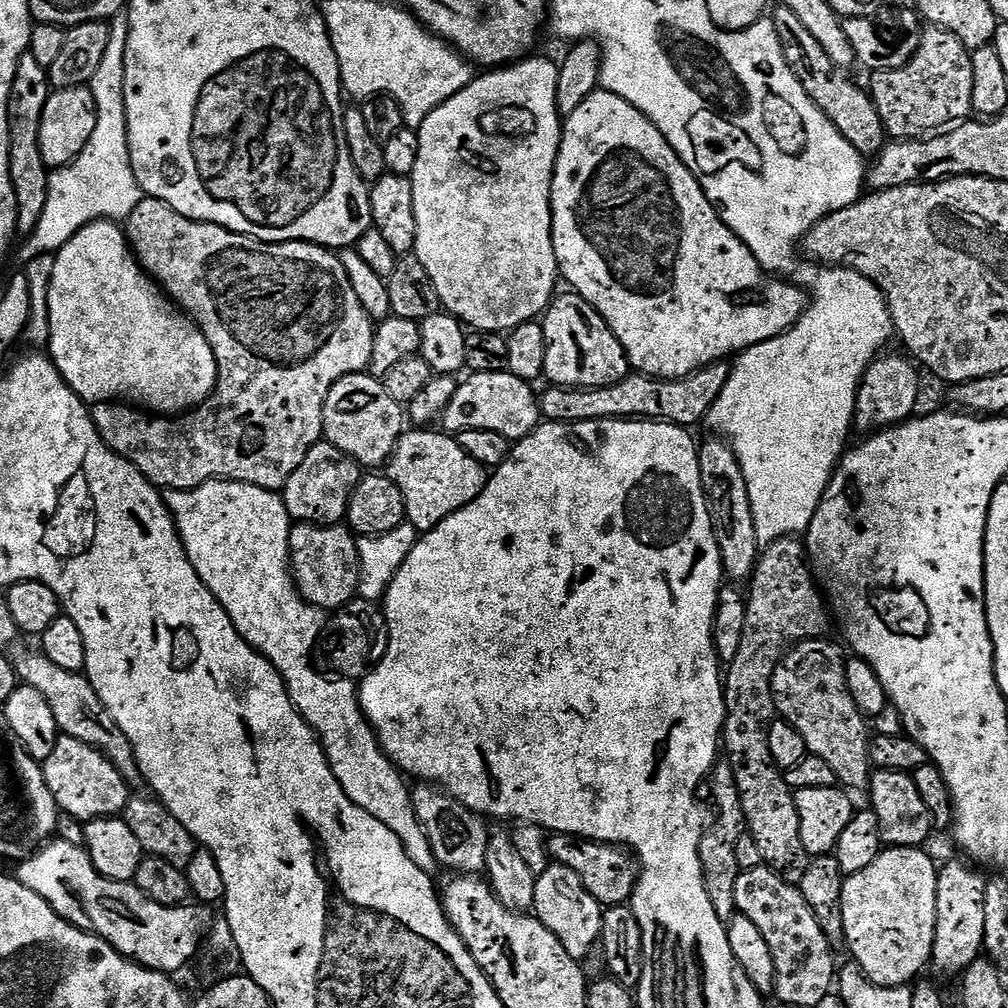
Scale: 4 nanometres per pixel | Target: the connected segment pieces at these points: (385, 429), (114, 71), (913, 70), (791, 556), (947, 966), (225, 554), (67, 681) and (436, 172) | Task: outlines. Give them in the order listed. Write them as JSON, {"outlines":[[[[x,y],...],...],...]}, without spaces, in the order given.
{"outlines":[[[[355,372],[343,376],[330,390],[324,407],[324,435],[323,439],[333,444],[338,450],[346,453],[350,459],[368,470],[376,470],[379,464],[387,465],[392,458],[402,433],[406,428],[406,412],[401,404],[394,402],[390,394],[386,394],[383,383],[377,377],[364,372]]],[[[127,15],[111,17],[110,27],[110,42],[106,42],[106,54],[102,54],[102,63],[98,65],[98,70],[94,70],[94,78],[90,85],[94,94],[94,102],[96,103],[96,125],[94,126],[94,134],[90,138],[90,142],[86,142],[86,146],[82,150],[82,154],[78,154],[78,158],[73,160],[65,168],[57,168],[49,175],[48,178],[48,193],[46,194],[46,210],[42,210],[42,218],[38,222],[38,226],[33,232],[27,233],[24,245],[20,248],[21,265],[27,266],[34,258],[38,258],[42,254],[55,254],[59,252],[62,245],[70,242],[70,238],[78,230],[82,230],[87,224],[93,224],[95,220],[111,220],[113,222],[127,221],[128,216],[134,210],[134,206],[138,206],[138,202],[142,199],[142,193],[138,186],[138,178],[134,178],[134,170],[130,166],[130,150],[128,149],[128,123],[126,122],[126,110],[124,109],[124,78],[126,76],[126,42],[128,41],[128,18]]],[[[941,28],[923,29],[918,50],[898,70],[871,73],[870,95],[892,140],[918,140],[939,133],[973,115],[972,52],[957,36]]],[[[787,536],[775,540],[761,551],[752,571],[750,581],[752,593],[747,593],[748,609],[746,626],[742,630],[742,642],[734,662],[727,665],[724,681],[724,731],[722,733],[722,752],[726,763],[732,768],[736,788],[740,791],[740,805],[744,811],[746,830],[758,842],[764,864],[771,868],[788,884],[799,885],[802,874],[808,868],[810,857],[802,846],[802,834],[798,830],[798,810],[793,789],[784,780],[784,772],[777,768],[774,758],[770,758],[768,726],[777,715],[776,703],[772,697],[774,670],[784,659],[789,648],[801,644],[803,640],[818,640],[825,635],[830,624],[830,612],[825,597],[818,587],[818,581],[810,567],[805,545],[799,539]]],[[[960,860],[950,861],[938,872],[938,918],[934,926],[934,946],[930,968],[940,976],[959,977],[974,961],[981,959],[984,952],[986,876],[975,872],[980,870],[973,867],[971,863]]],[[[221,478],[208,480],[197,488],[165,491],[163,498],[177,530],[180,531],[180,541],[186,550],[186,558],[190,558],[190,566],[194,566],[198,578],[202,578],[210,594],[218,598],[222,610],[226,610],[230,622],[234,622],[242,639],[278,670],[292,699],[292,705],[316,733],[316,738],[330,762],[330,770],[334,770],[334,778],[338,778],[346,798],[350,798],[354,806],[366,810],[366,814],[374,814],[374,818],[378,818],[378,822],[382,822],[386,830],[398,834],[398,842],[402,842],[414,866],[418,866],[423,872],[435,873],[438,865],[434,850],[430,850],[426,830],[422,830],[422,822],[418,822],[414,814],[409,785],[404,785],[405,777],[380,748],[376,733],[364,717],[357,681],[343,678],[327,680],[308,665],[308,655],[317,647],[326,620],[321,609],[300,597],[296,584],[292,581],[292,569],[288,562],[288,531],[292,529],[294,521],[286,510],[283,495],[271,488],[259,488],[253,484]]],[[[17,647],[15,649],[17,652],[11,653],[10,656],[17,681],[21,685],[38,690],[38,694],[42,694],[42,698],[46,698],[46,706],[50,706],[51,712],[54,713],[57,729],[63,735],[78,738],[82,742],[94,746],[99,752],[103,752],[104,757],[116,767],[118,774],[122,774],[129,789],[136,790],[140,787],[143,789],[146,781],[136,761],[134,750],[130,746],[126,734],[122,734],[118,722],[114,722],[114,718],[110,718],[106,706],[102,706],[87,675],[62,670],[62,666],[54,666],[54,662],[50,662],[50,658],[46,658],[43,651],[31,652],[28,648],[19,648]]],[[[532,54],[532,55],[529,55],[529,56],[528,56],[528,57],[527,57],[527,58],[525,58],[525,59],[522,59],[522,60],[518,60],[518,61],[515,61],[515,62],[513,62],[513,63],[511,63],[511,64],[509,64],[509,65],[507,65],[507,66],[505,66],[505,67],[502,67],[502,68],[498,68],[498,69],[495,69],[495,70],[488,70],[488,71],[485,71],[485,72],[484,72],[484,73],[483,73],[483,74],[480,74],[480,75],[484,75],[484,76],[480,76],[480,75],[477,75],[477,76],[476,76],[476,77],[475,77],[475,78],[473,78],[473,80],[471,80],[471,81],[470,81],[470,82],[469,82],[469,83],[468,83],[468,84],[467,84],[467,85],[466,85],[466,87],[464,87],[464,89],[462,89],[462,91],[460,91],[460,92],[459,92],[459,93],[458,93],[458,94],[454,94],[454,98],[450,98],[450,99],[449,99],[449,100],[447,100],[447,101],[446,101],[446,102],[442,102],[442,103],[441,103],[441,104],[440,104],[440,105],[438,105],[438,106],[437,106],[437,107],[436,107],[436,108],[435,108],[435,110],[434,110],[434,111],[433,111],[433,112],[431,112],[431,114],[430,114],[430,115],[428,115],[428,117],[427,117],[427,118],[426,118],[426,122],[422,122],[422,126],[421,126],[421,127],[420,127],[420,128],[419,128],[419,129],[418,129],[418,131],[419,131],[419,133],[420,133],[420,137],[419,137],[419,138],[418,138],[418,162],[414,162],[414,170],[413,170],[413,171],[412,171],[412,175],[411,175],[411,177],[410,177],[410,179],[411,179],[411,181],[412,181],[412,189],[413,189],[413,190],[414,190],[414,218],[415,218],[415,219],[416,219],[416,247],[415,247],[415,249],[414,249],[414,254],[415,254],[415,255],[416,255],[416,257],[417,257],[417,258],[418,258],[418,259],[419,259],[419,260],[420,260],[420,261],[421,261],[421,262],[422,262],[422,266],[426,266],[426,274],[430,274],[430,282],[434,282],[434,290],[438,290],[438,298],[439,298],[439,299],[440,299],[440,303],[441,303],[441,305],[443,305],[443,307],[444,307],[444,308],[445,308],[445,309],[447,309],[447,311],[448,311],[448,312],[449,312],[449,313],[451,313],[451,315],[453,315],[453,316],[455,316],[455,317],[456,317],[456,319],[457,319],[457,320],[459,320],[459,321],[460,321],[460,323],[461,323],[461,324],[463,324],[463,325],[465,325],[465,326],[467,326],[467,327],[468,327],[468,328],[469,328],[469,329],[472,329],[472,330],[475,330],[475,331],[478,331],[478,332],[498,332],[498,333],[501,333],[501,334],[507,334],[507,333],[509,333],[509,332],[511,332],[511,331],[512,331],[512,329],[513,329],[513,328],[517,328],[517,327],[518,327],[518,326],[519,326],[519,324],[524,324],[524,323],[526,323],[526,322],[527,322],[527,320],[535,320],[535,319],[537,319],[537,317],[539,317],[539,316],[540,316],[540,315],[541,315],[541,313],[543,313],[543,312],[544,312],[544,311],[545,311],[545,309],[547,309],[547,307],[548,307],[548,305],[549,305],[549,304],[551,304],[551,303],[552,303],[552,301],[553,301],[553,299],[554,299],[554,293],[555,293],[555,292],[556,292],[556,291],[557,291],[557,289],[556,289],[556,290],[555,290],[555,288],[556,288],[556,280],[557,280],[557,284],[558,284],[558,277],[559,277],[559,276],[560,276],[560,263],[558,263],[558,261],[556,261],[556,255],[555,255],[555,254],[554,254],[554,242],[553,242],[553,241],[552,241],[552,179],[553,179],[553,178],[554,178],[554,170],[555,170],[555,169],[556,169],[556,159],[557,159],[557,158],[558,158],[558,150],[559,150],[559,149],[560,149],[560,134],[561,134],[561,131],[562,131],[562,117],[561,117],[561,114],[560,114],[560,111],[559,111],[559,110],[558,110],[558,102],[557,102],[557,101],[556,101],[556,99],[557,99],[557,98],[558,98],[558,78],[559,78],[559,77],[560,77],[560,64],[559,64],[559,63],[557,63],[557,61],[555,61],[555,62],[554,62],[554,61],[552,61],[552,60],[547,60],[547,58],[546,58],[546,57],[544,57],[544,56],[536,56],[536,55],[537,55],[537,54]]]]}

